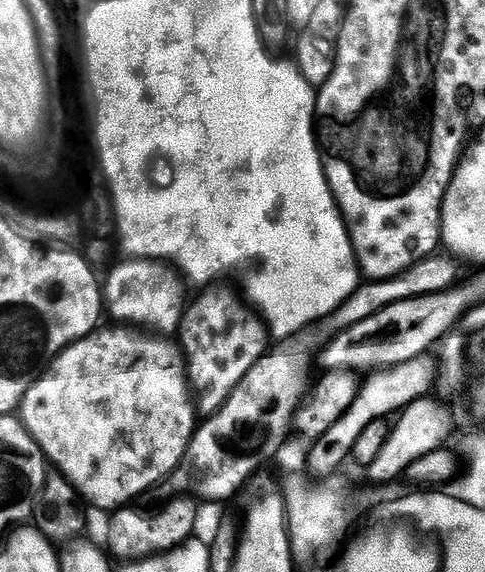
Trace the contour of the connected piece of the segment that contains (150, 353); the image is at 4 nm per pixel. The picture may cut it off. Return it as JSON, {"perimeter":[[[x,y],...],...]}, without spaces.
{"perimeter":[[[101,328],[85,338],[80,338],[73,345],[66,346],[53,359],[51,365],[44,371],[43,376],[38,377],[32,388],[25,393],[25,399],[21,401],[19,407],[20,421],[25,423],[25,429],[37,441],[37,446],[46,459],[52,465],[53,462],[57,465],[54,467],[76,488],[78,495],[88,505],[98,506],[108,512],[116,511],[118,508],[132,503],[129,502],[132,498],[139,497],[144,490],[151,489],[156,482],[164,483],[183,460],[183,456],[189,447],[189,441],[193,439],[195,429],[195,421],[193,422],[193,418],[195,419],[195,402],[191,397],[191,387],[187,377],[187,363],[182,351],[174,343],[173,347],[169,340],[164,337],[154,336],[149,332],[138,332],[133,328],[117,329],[121,330],[104,330],[104,328]]]}

